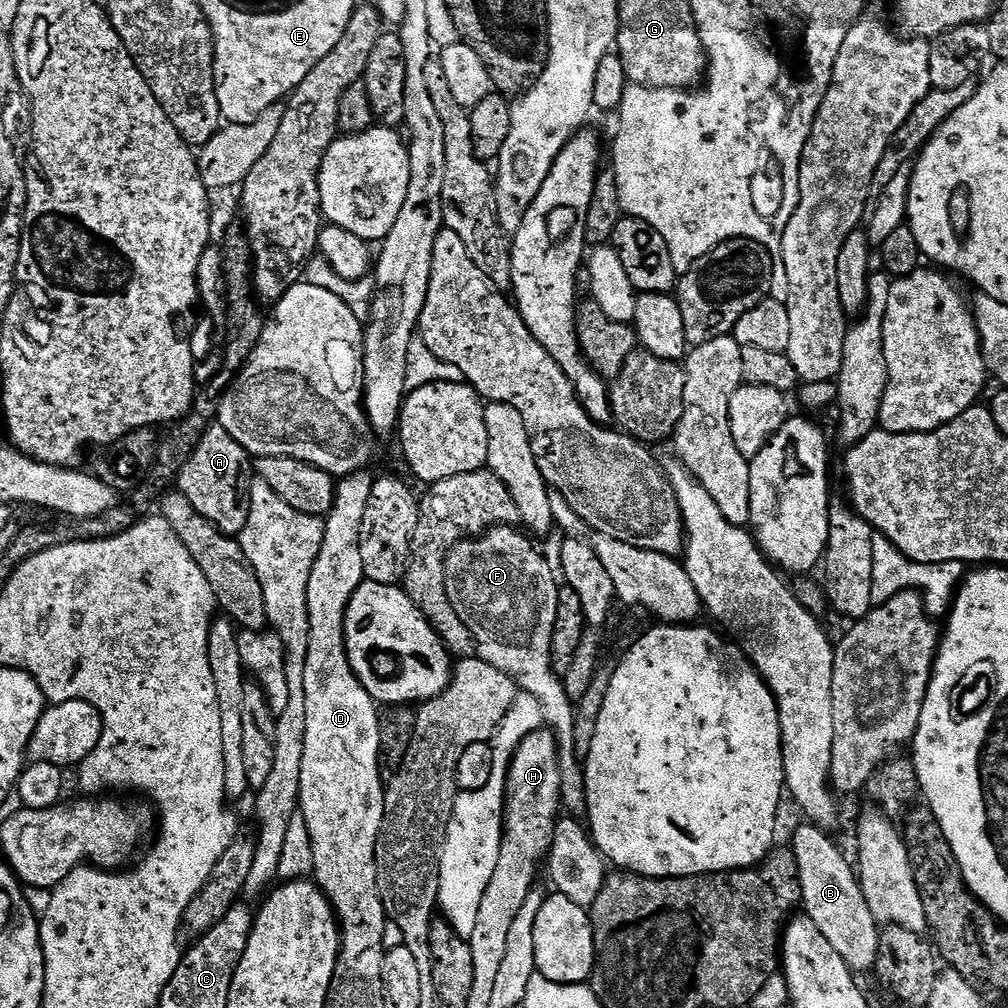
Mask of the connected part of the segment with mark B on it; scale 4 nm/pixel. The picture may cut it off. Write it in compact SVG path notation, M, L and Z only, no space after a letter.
M807 822L801 825L793 834L790 847L798 862L803 911L853 973L861 974L867 968L868 971L875 969L881 925L877 924L874 914L870 914L870 906L866 906L866 898L853 865L852 868L848 865L847 858L840 853L839 846L828 837L831 835L825 829Z

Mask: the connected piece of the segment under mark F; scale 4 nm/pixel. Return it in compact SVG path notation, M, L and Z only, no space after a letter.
M497 526L475 538L458 541L449 550L444 563L446 594L454 610L458 610L458 618L470 626L479 659L511 676L520 692L529 692L538 698L545 725L556 735L556 743L560 745L563 811L569 816L584 818L588 815L588 799L582 760L576 755L574 746L576 709L574 701L566 694L563 679L552 669L550 650L561 585L554 568L552 573L551 566L531 544L533 541L523 531L516 530L512 526Z

